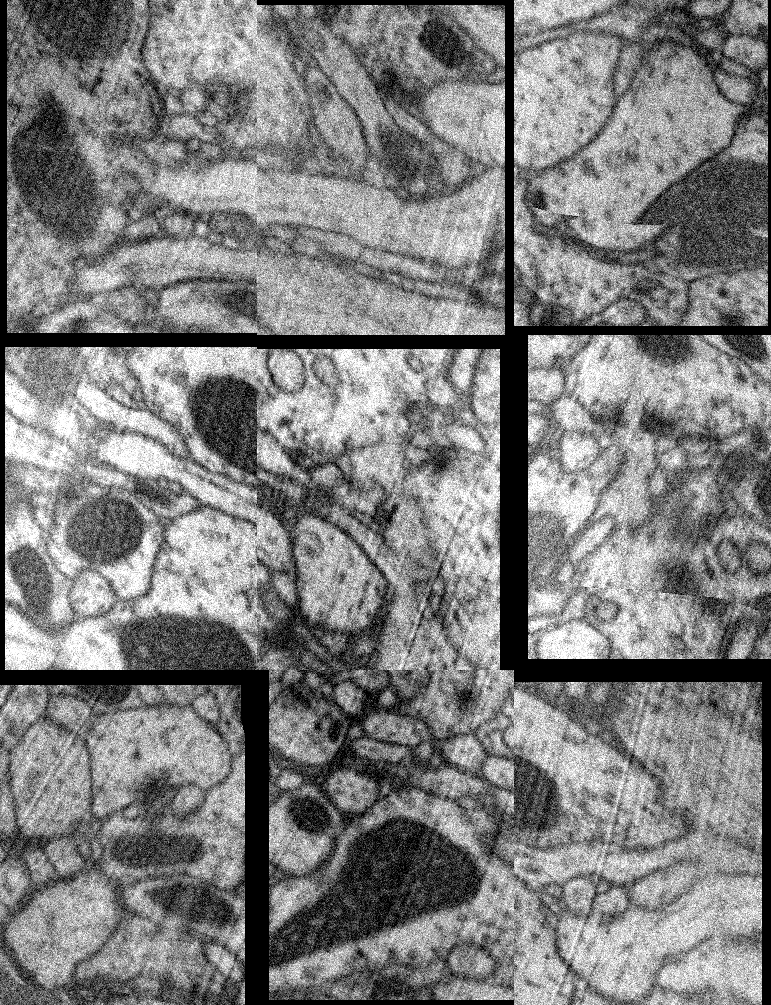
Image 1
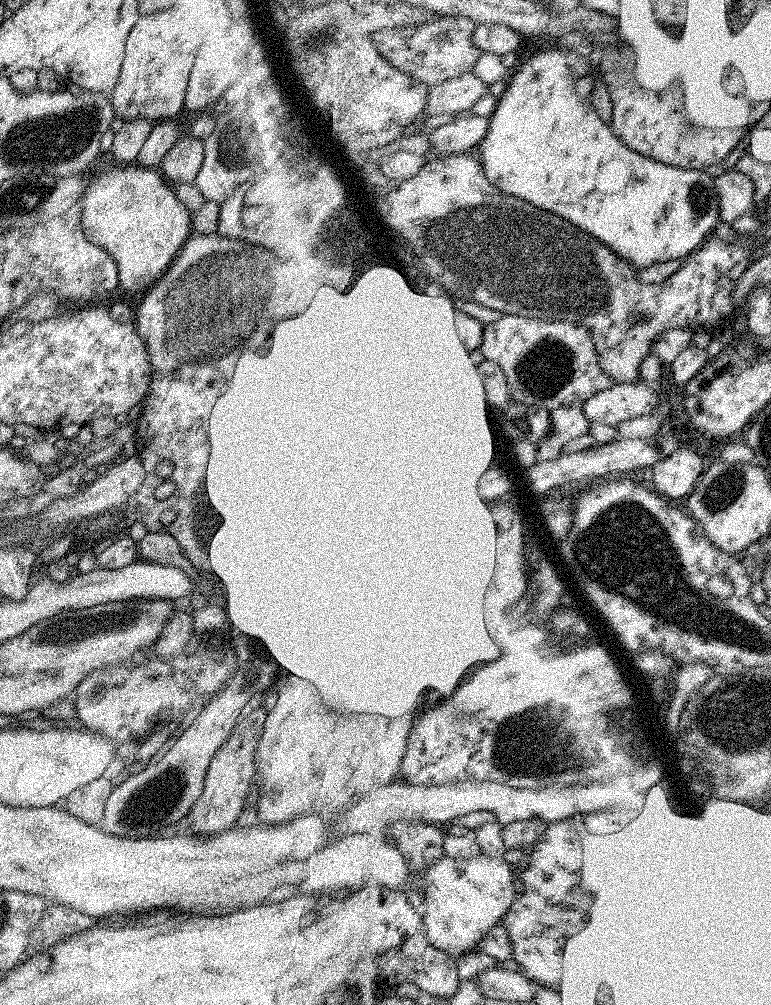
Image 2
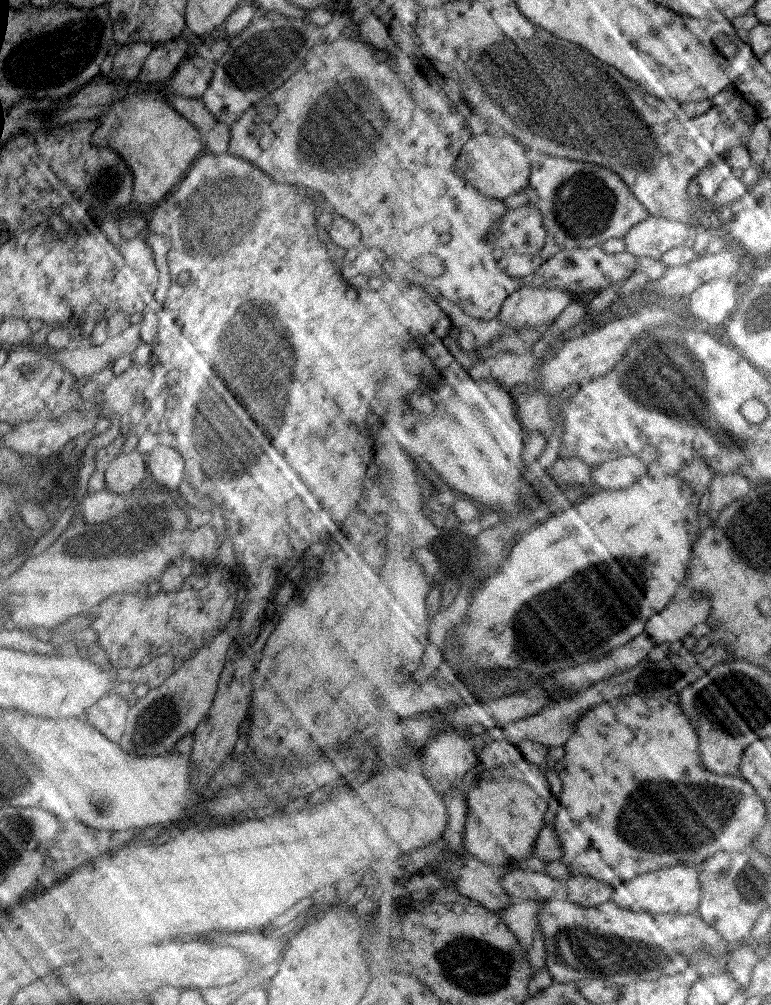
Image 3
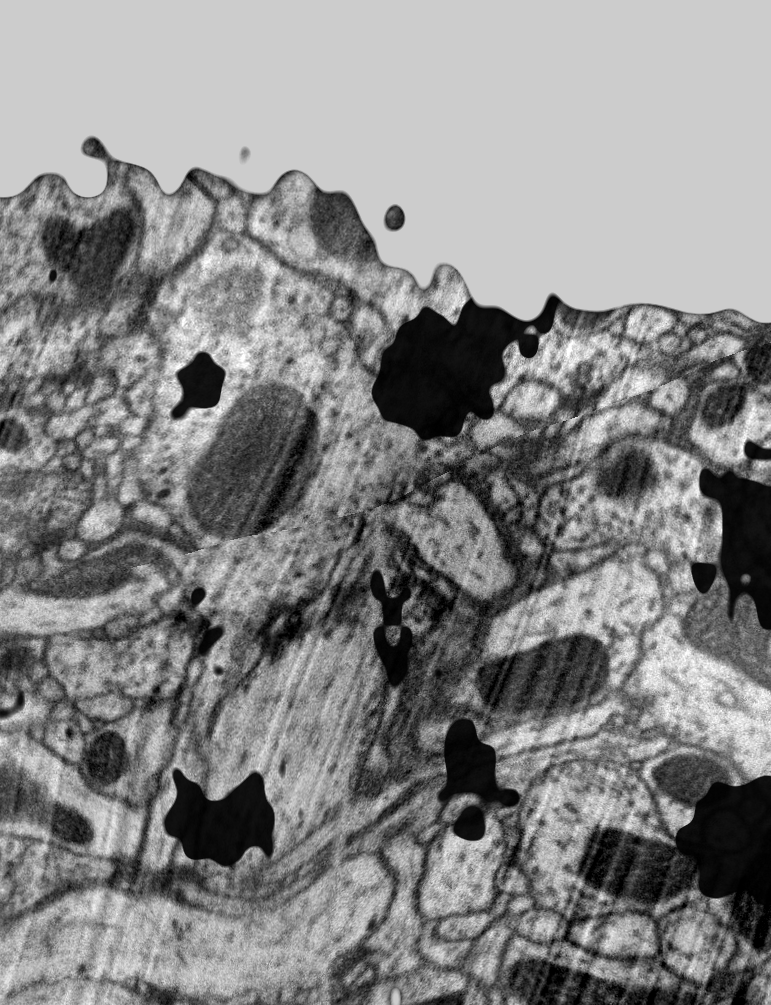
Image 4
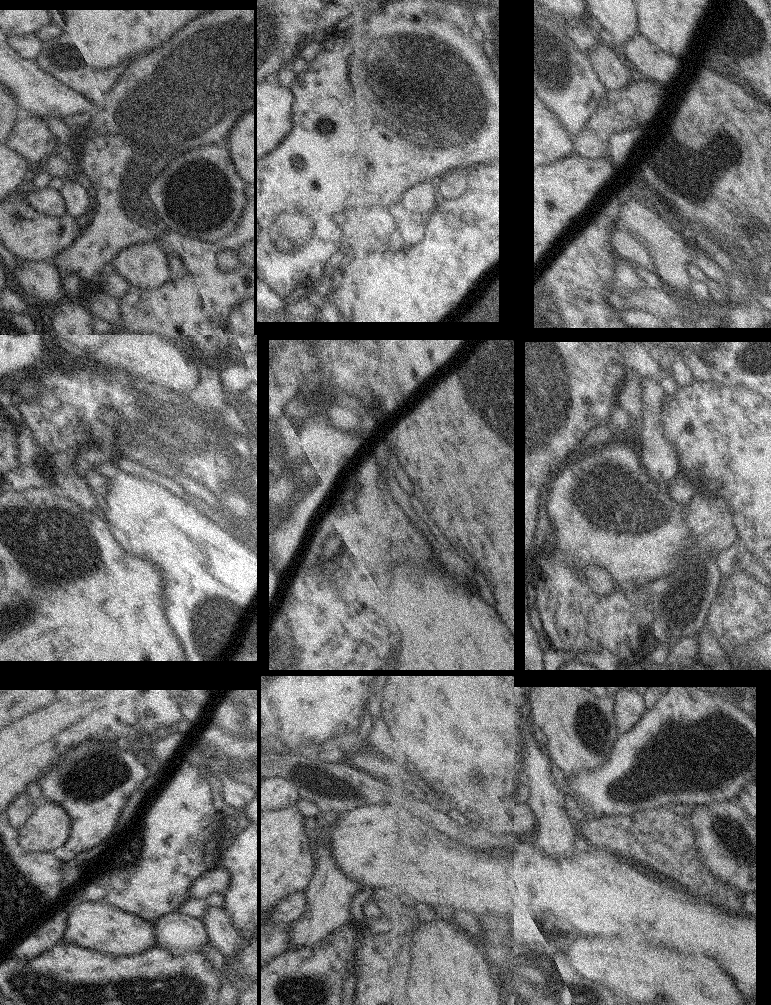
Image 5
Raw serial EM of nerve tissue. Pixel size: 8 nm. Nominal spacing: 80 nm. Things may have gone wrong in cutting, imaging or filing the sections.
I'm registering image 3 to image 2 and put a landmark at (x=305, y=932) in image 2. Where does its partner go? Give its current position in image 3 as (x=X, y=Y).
(x=310, y=807)

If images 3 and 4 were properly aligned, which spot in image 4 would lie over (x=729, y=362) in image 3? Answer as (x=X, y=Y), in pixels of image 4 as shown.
(x=686, y=460)

